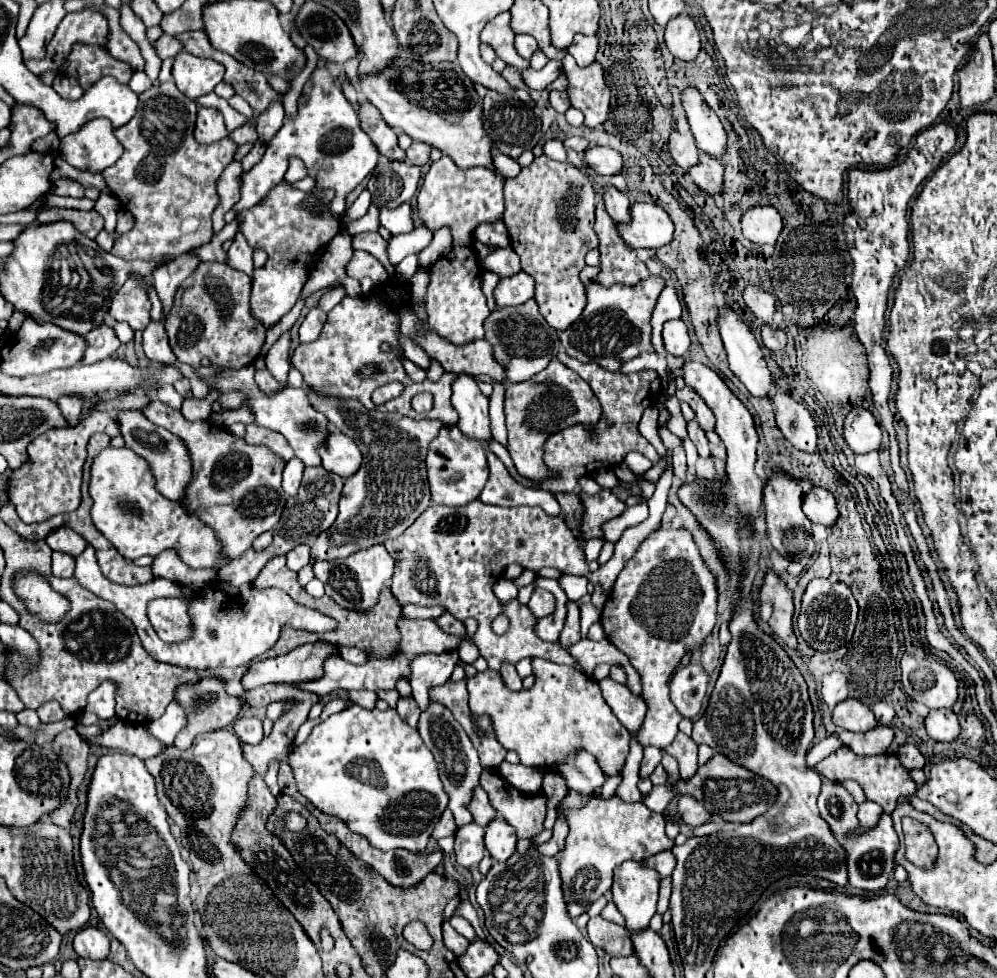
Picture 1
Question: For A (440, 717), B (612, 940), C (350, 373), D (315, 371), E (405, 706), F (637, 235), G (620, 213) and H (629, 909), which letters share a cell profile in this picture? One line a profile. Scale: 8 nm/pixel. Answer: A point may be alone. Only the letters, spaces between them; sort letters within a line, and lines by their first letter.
A
B
C D
E
F
G
H

